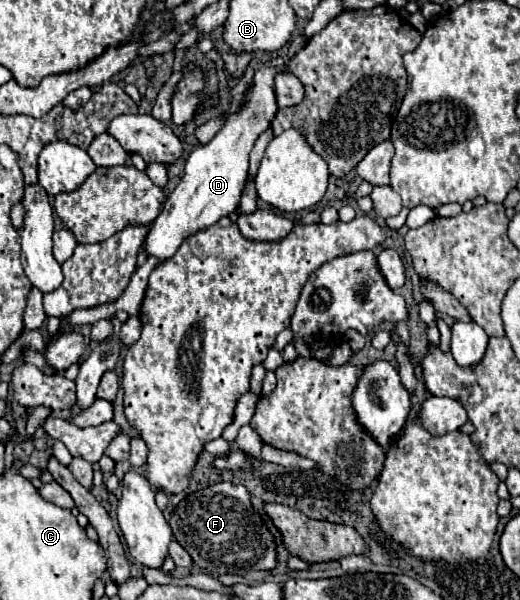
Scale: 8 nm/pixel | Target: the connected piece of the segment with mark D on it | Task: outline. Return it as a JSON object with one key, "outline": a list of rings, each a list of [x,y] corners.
{"outline":[[[278,57],[262,65],[262,69],[254,75],[254,87],[250,91],[248,103],[238,113],[228,115],[224,127],[208,145],[198,145],[190,153],[180,183],[168,195],[160,215],[150,225],[148,237],[144,241],[146,255],[158,257],[160,261],[170,259],[186,237],[208,229],[220,217],[226,217],[238,209],[240,195],[248,177],[248,155],[254,147],[254,141],[262,131],[266,131],[278,109],[276,95],[272,93],[272,77],[280,73],[280,69],[286,71],[286,63],[286,57]]]}

